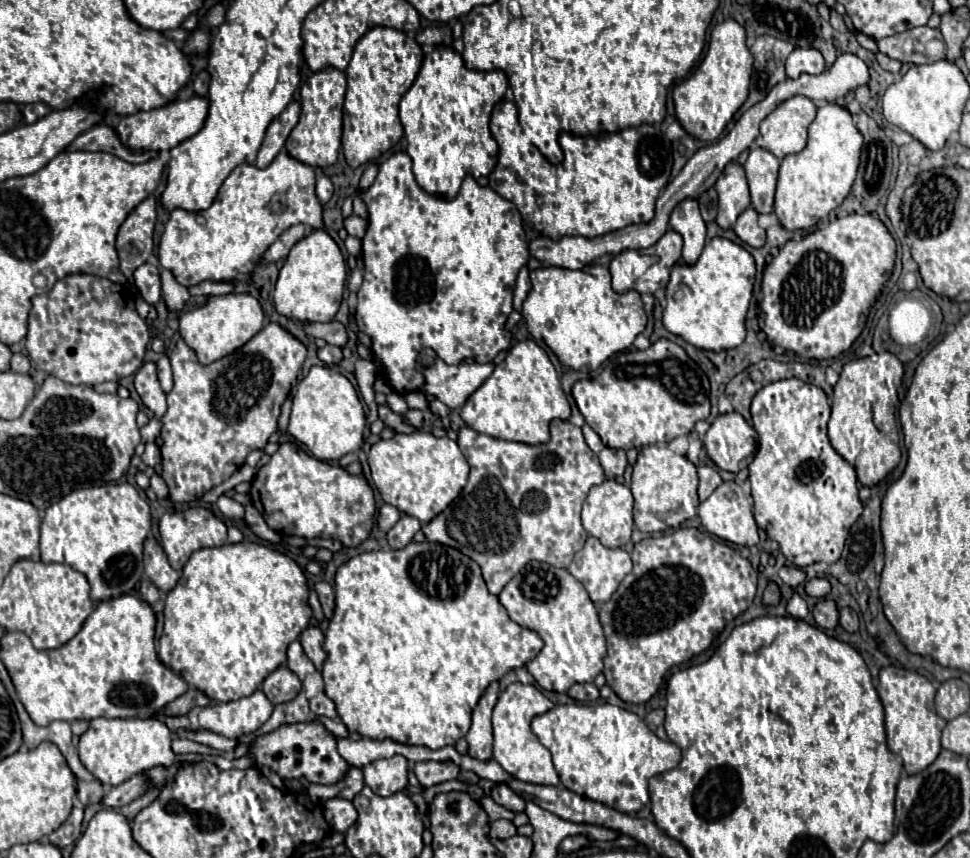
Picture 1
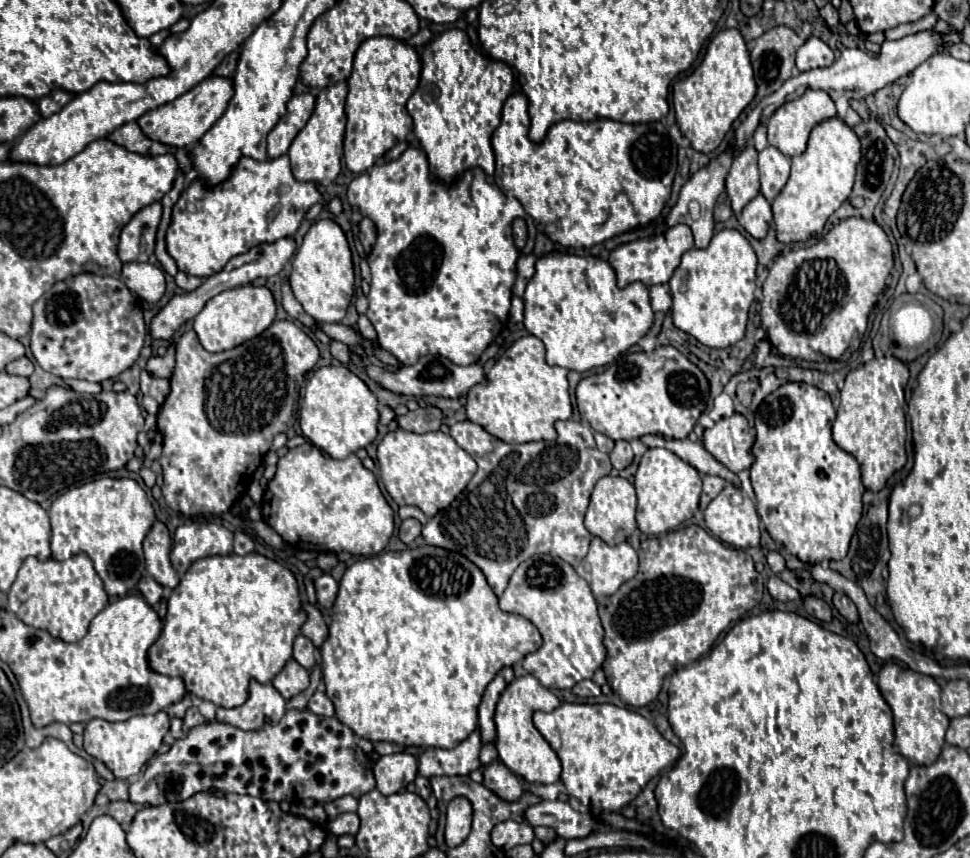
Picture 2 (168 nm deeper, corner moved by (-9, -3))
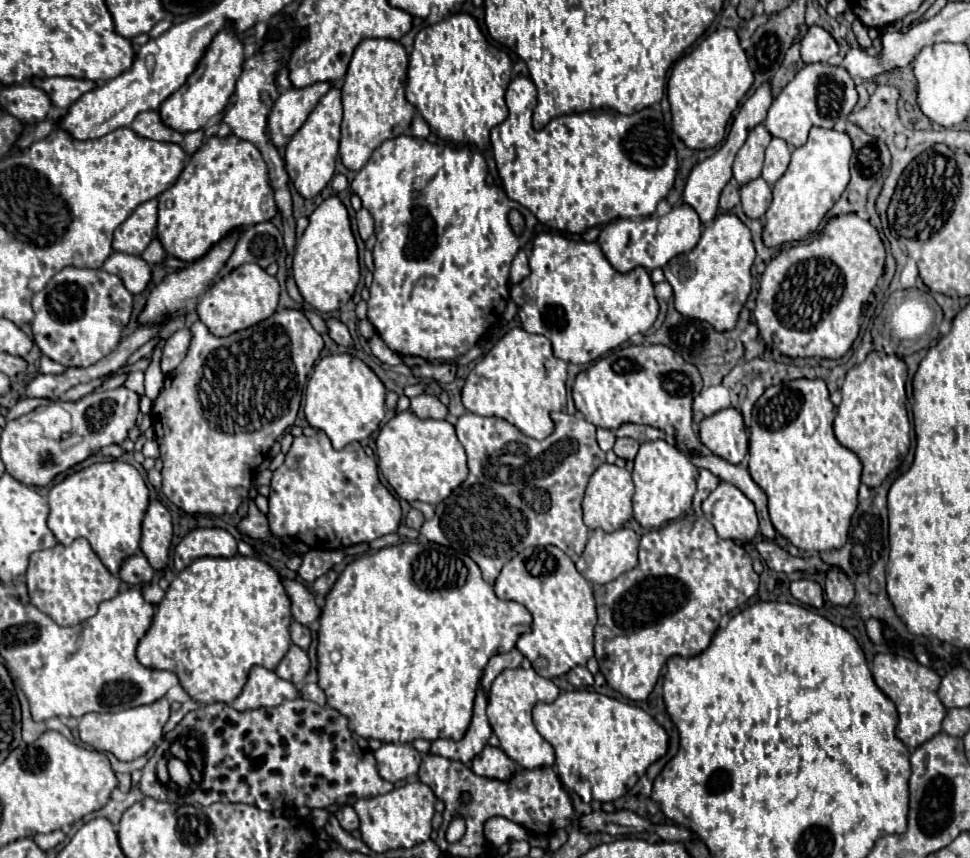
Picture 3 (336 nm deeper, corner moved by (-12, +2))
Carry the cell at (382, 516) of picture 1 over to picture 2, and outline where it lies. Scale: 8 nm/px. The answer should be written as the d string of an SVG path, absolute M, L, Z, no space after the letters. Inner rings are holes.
M399 507L399 517L401 517L401 519L415 517L415 519L419 519L423 525L427 523L427 517L425 517L425 515L423 515L423 511L421 511L421 509L417 509L417 507Z

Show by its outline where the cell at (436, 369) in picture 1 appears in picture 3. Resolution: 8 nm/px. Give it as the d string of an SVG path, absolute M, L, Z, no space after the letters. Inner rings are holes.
M328 318L328 320L326 320L326 326L328 326L330 338L332 338L336 344L340 344L340 346L350 346L350 344L352 344L350 332L348 332L348 328L346 328L340 320Z

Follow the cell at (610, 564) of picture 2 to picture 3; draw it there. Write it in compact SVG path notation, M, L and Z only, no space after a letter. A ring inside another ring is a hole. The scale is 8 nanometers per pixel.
M598 528L580 556L578 572L596 584L612 582L638 564L638 542L640 536L630 528L618 528L614 532Z

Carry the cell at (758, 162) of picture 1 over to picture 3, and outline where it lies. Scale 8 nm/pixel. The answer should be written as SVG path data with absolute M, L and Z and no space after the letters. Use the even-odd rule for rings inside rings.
M772 138L772 142L766 148L766 160L762 178L772 186L788 168L790 162L790 148L782 138Z

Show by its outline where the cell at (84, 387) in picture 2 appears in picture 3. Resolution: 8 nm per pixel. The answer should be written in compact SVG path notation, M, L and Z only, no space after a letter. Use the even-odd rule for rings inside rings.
M42 354L42 358L40 358L40 370L44 374L62 374L64 372L64 366L58 364L58 362L54 362L54 360L50 360L48 356Z

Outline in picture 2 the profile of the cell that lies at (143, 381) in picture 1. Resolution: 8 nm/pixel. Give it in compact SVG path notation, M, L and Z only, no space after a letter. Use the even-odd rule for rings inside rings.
M173 345L167 349L165 357L157 355L147 361L147 373L151 377L167 377L169 379L173 373L173 367L175 367L175 347Z

